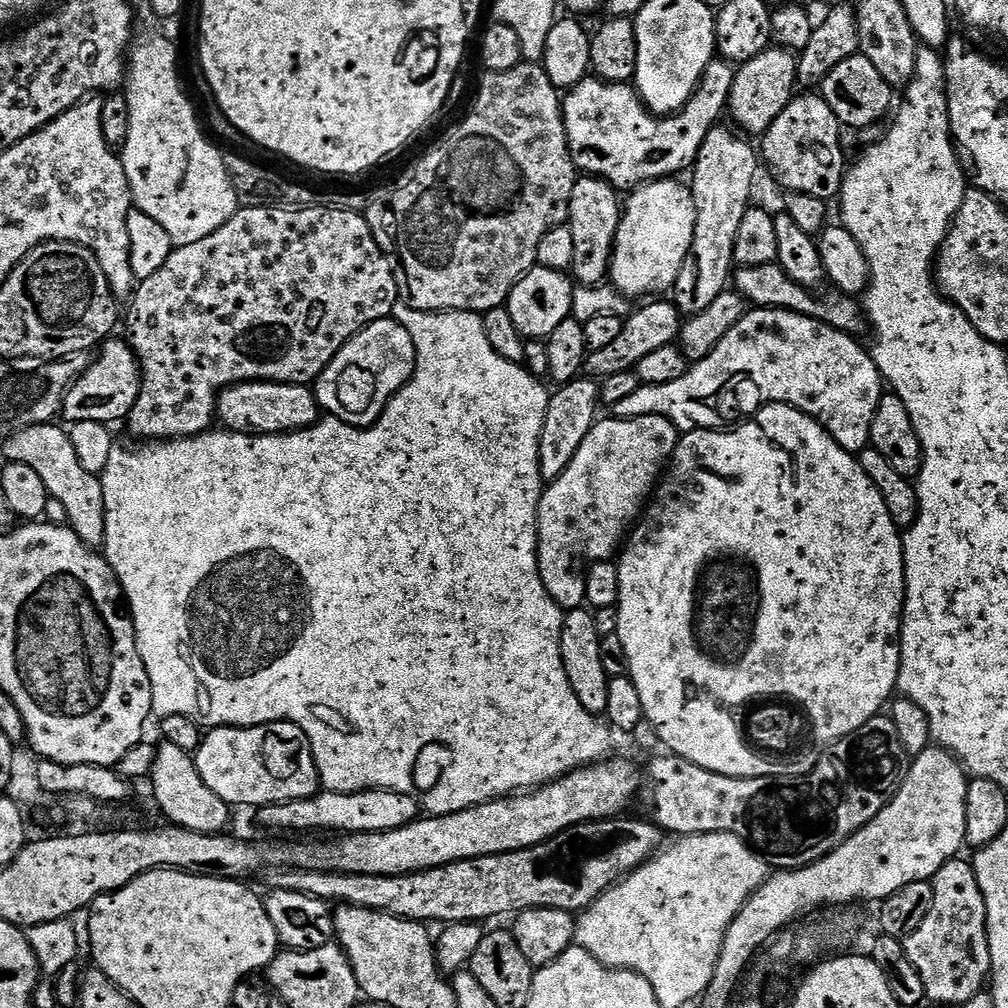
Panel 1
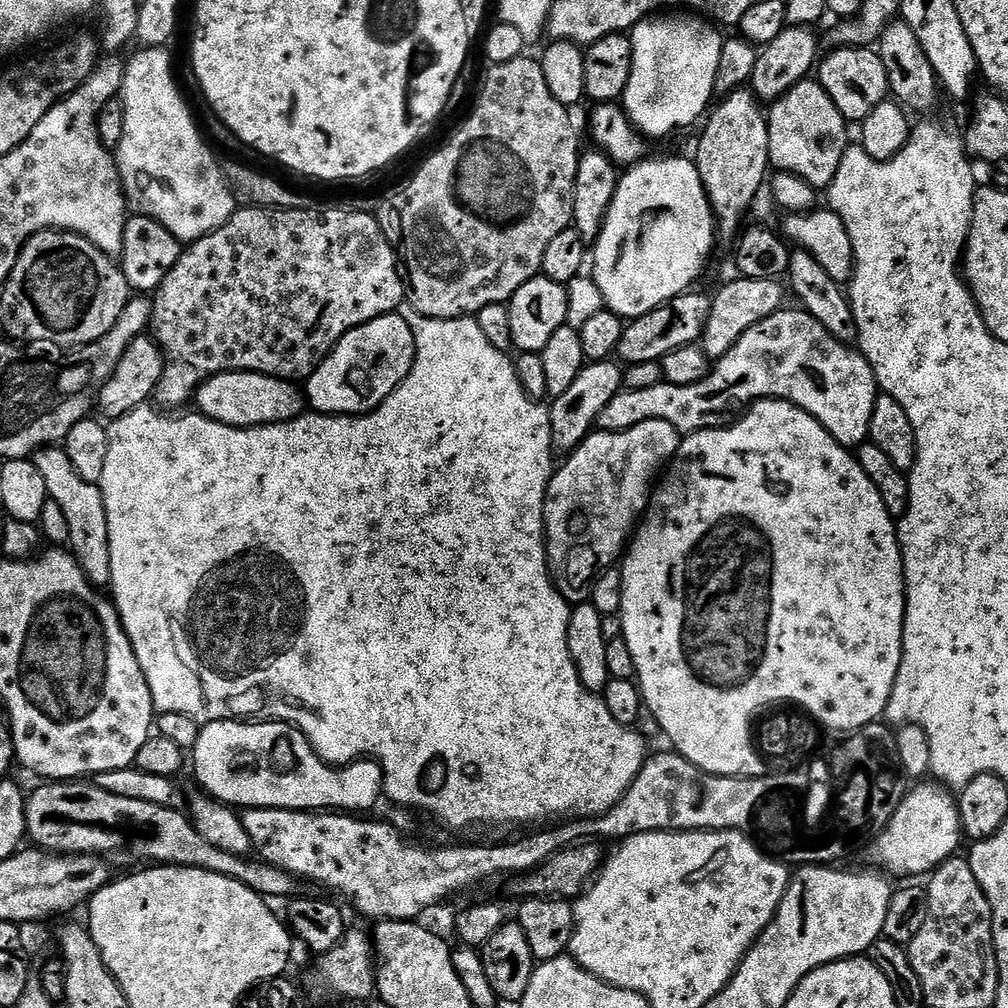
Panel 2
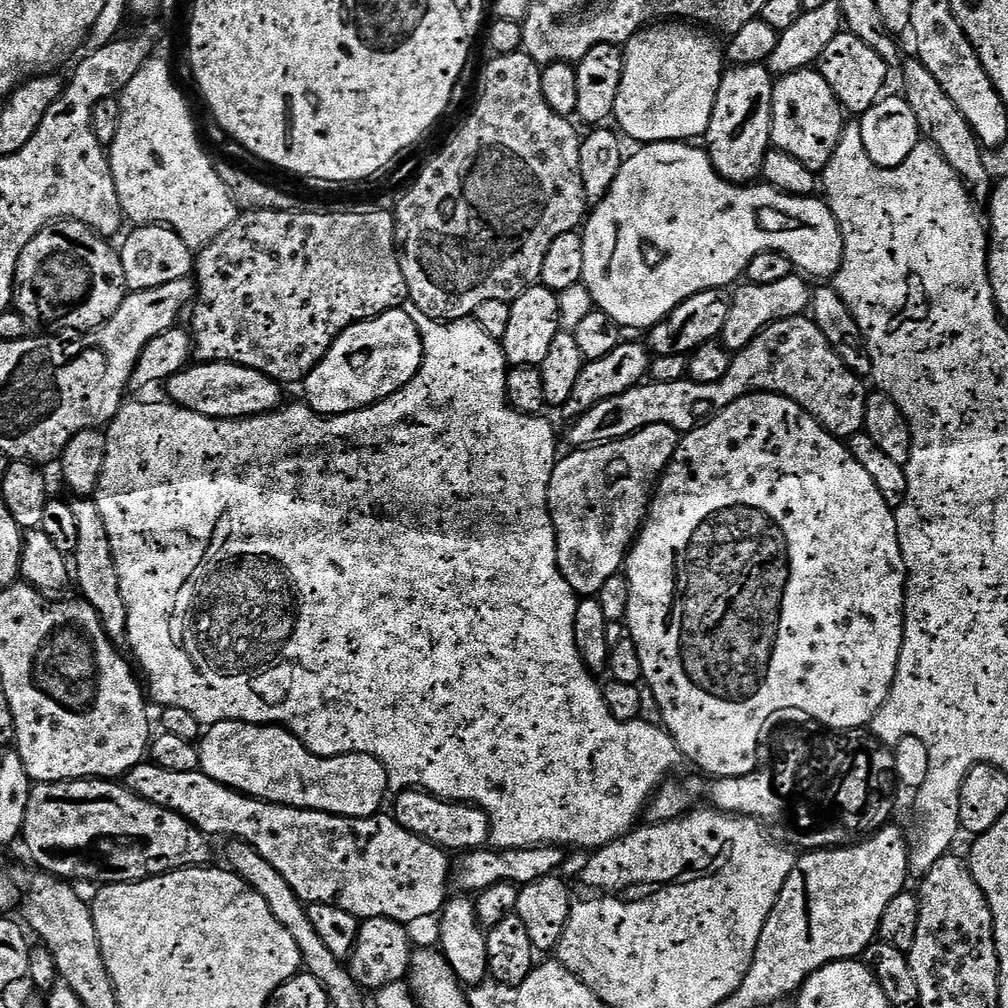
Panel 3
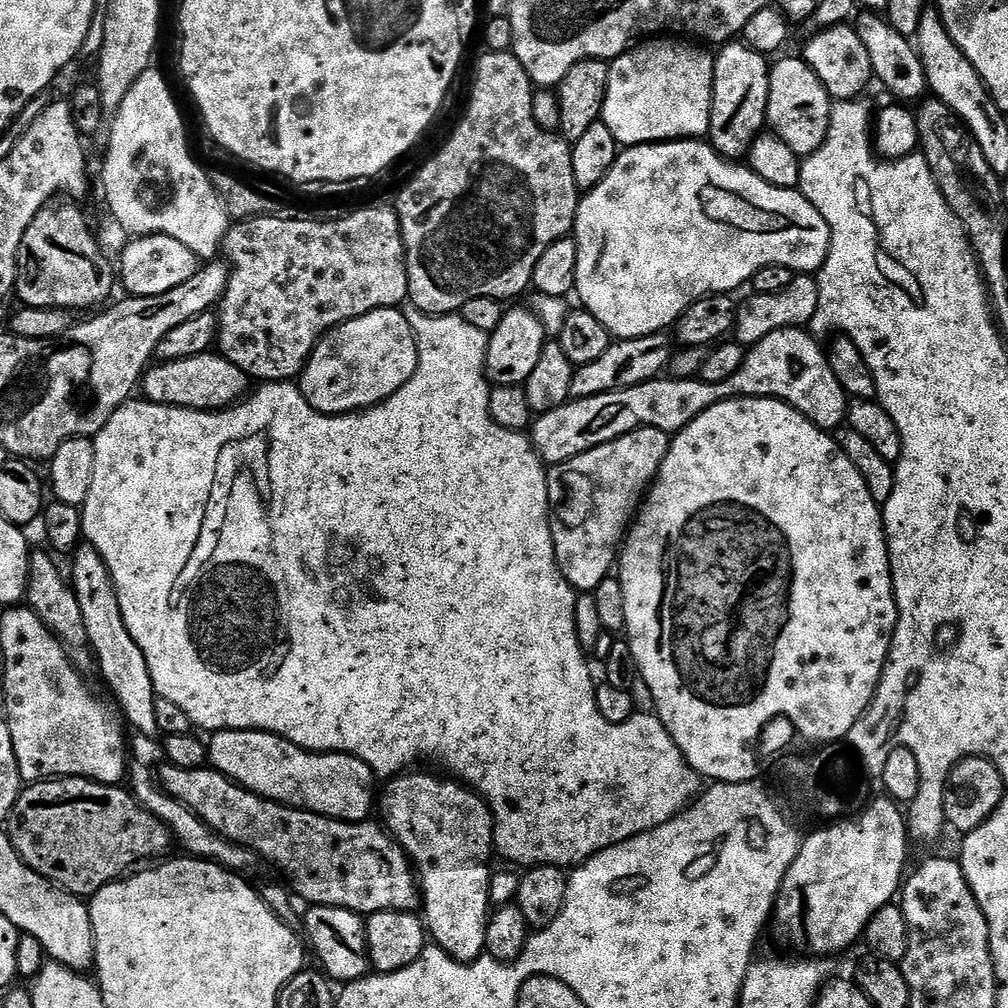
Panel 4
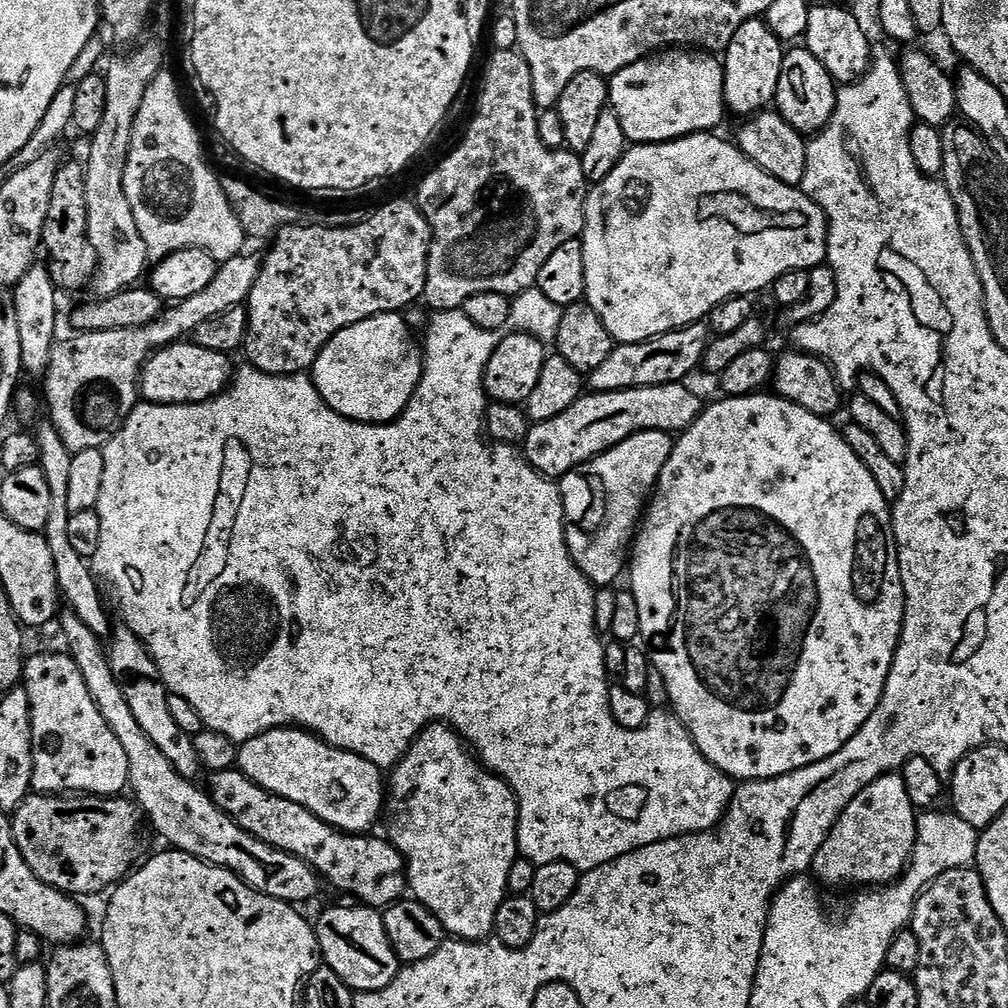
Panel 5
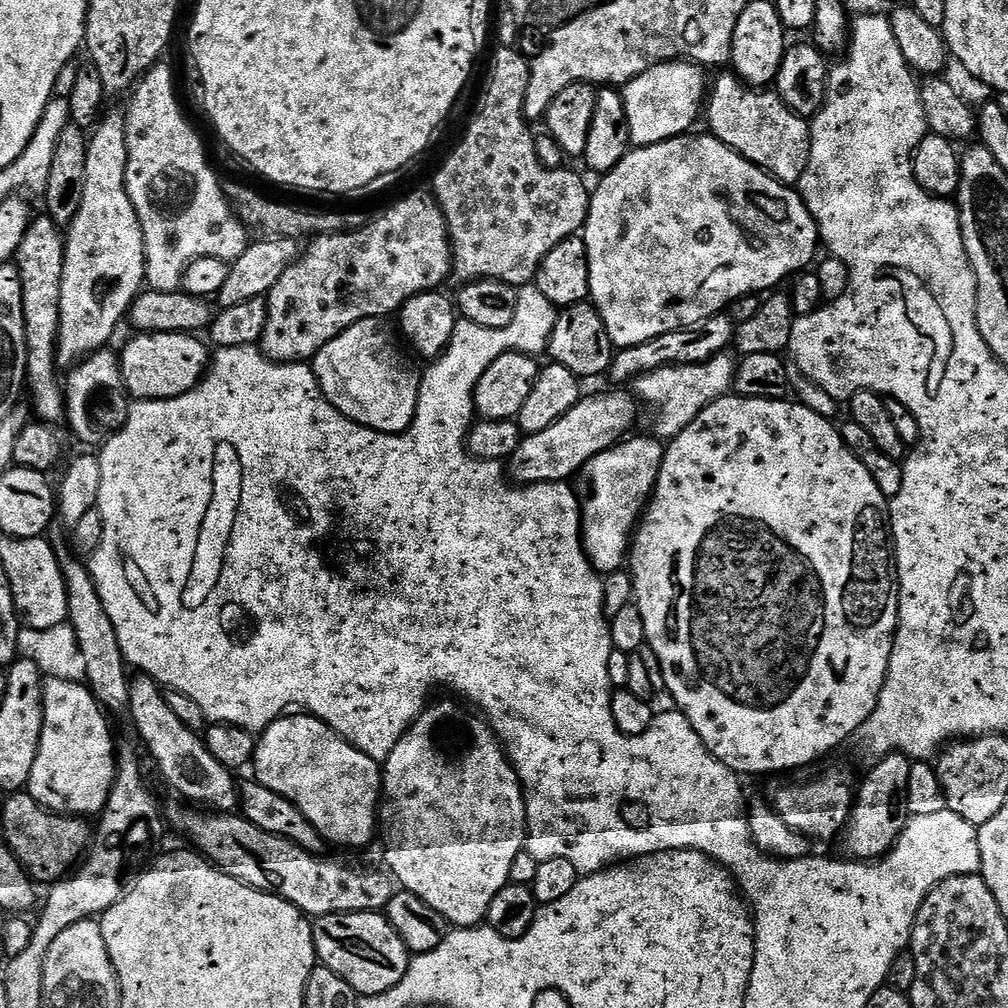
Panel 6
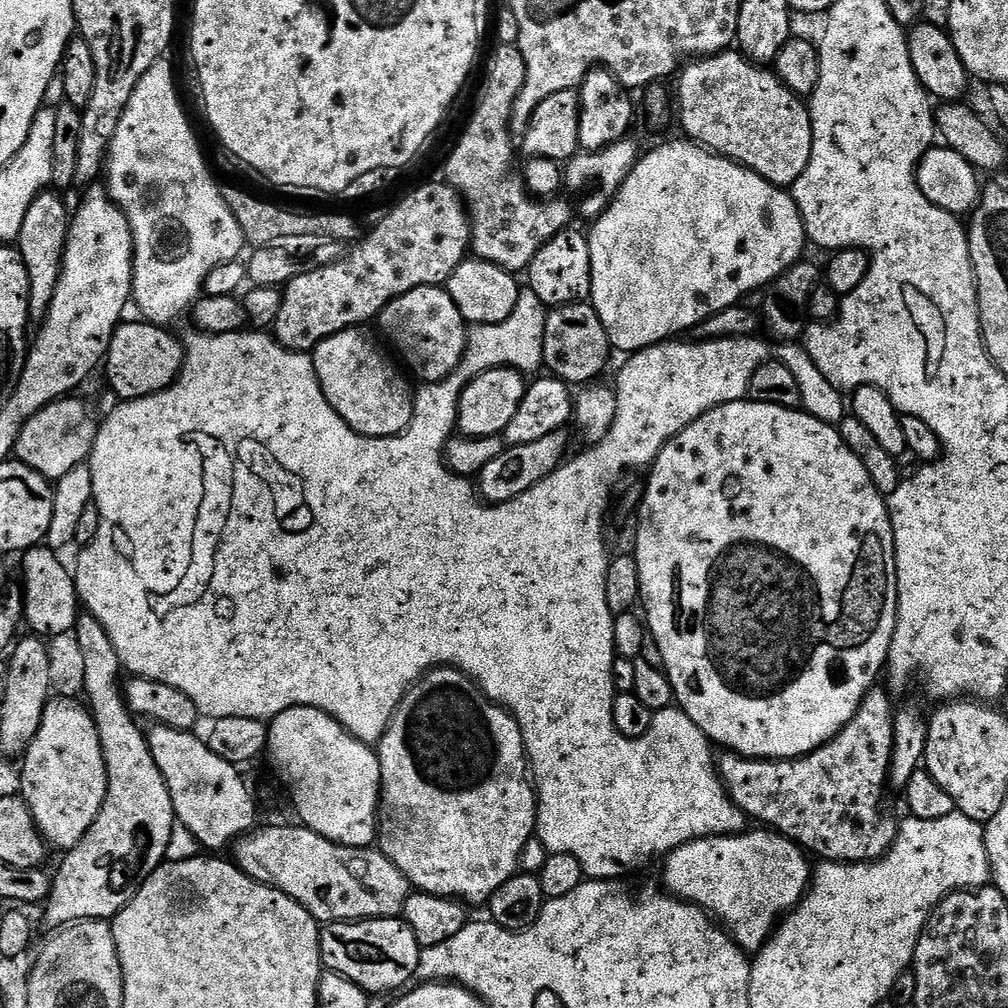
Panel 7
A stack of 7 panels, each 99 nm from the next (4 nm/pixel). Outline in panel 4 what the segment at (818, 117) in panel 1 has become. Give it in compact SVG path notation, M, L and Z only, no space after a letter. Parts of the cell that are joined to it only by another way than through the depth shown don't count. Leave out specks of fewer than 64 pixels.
M799 55L788 56L771 65L770 98L768 99L767 123L775 135L781 136L801 158L814 154L826 138L830 126L830 114L834 103L826 86L814 74L814 70Z

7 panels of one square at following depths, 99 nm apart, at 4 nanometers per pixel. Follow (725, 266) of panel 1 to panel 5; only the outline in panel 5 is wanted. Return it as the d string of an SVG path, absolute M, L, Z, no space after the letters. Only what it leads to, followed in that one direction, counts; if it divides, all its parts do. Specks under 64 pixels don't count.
M763 19L747 20L730 38L730 46L722 53L724 66L724 107L739 118L751 118L767 109L776 99L778 78L782 74L785 45Z

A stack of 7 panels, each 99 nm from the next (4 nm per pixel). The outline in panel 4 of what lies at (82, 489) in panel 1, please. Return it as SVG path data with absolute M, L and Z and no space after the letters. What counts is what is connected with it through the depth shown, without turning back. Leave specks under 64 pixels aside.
M87 542L81 543L71 560L70 583L76 589L76 597L82 606L82 618L95 663L100 663L100 672L104 675L109 690L116 695L125 718L136 727L135 731L142 736L159 737L161 730L156 713L158 697L150 678L150 666L146 666L146 658L138 642L134 642L134 638L130 638L130 630L126 630L116 583L112 580L110 570L98 550Z

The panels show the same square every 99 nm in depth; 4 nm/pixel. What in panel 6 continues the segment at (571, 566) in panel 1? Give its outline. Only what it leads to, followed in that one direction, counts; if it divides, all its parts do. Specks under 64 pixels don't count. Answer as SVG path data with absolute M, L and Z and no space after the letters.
M649 435L650 437L635 436L615 444L613 448L607 448L605 452L598 453L590 463L584 465L578 476L578 480L584 483L584 492L582 488L584 552L593 568L601 574L618 572L625 567L630 556L630 545L634 539L634 533L642 519L642 513L648 507L648 501L652 498L652 491L656 489L658 474L664 461L666 448L659 439L653 438L651 435Z

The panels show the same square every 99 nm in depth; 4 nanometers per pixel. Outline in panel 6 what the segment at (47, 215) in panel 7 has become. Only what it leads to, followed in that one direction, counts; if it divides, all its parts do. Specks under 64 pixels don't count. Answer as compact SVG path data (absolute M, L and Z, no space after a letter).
M50 218L33 219L28 225L26 234L20 243L20 250L14 260L22 278L22 308L24 310L24 325L26 326L26 366L28 367L27 391L32 391L36 399L36 412L41 421L53 426L59 425L66 416L66 388L62 383L61 369L56 363L56 349L60 338L60 299L62 298L62 270L64 269L65 233L61 225L55 224Z

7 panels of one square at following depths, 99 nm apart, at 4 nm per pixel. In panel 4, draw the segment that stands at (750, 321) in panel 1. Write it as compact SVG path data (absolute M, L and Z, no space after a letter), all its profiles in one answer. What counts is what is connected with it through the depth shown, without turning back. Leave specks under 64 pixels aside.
M804 328L774 330L774 334L766 334L762 342L747 349L742 366L725 384L707 384L699 378L657 378L633 388L619 388L616 392L594 394L581 400L571 399L535 417L530 429L532 447L545 465L563 466L578 454L614 442L639 428L678 433L710 406L742 396L768 396L773 402L785 400L818 427L839 429L847 421L850 397L834 374L829 353L825 349L823 352L819 343L821 341Z

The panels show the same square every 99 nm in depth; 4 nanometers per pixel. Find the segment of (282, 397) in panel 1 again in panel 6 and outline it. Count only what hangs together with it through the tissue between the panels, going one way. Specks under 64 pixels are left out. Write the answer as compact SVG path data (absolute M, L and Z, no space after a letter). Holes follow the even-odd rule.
M145 332L134 338L119 353L120 373L133 401L169 400L186 394L205 379L210 367L209 345L187 332ZM208 347L208 348L207 348Z

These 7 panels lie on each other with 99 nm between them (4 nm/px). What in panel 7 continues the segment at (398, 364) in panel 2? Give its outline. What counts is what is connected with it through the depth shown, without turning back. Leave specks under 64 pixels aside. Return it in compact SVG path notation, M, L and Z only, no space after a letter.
M363 331L339 332L326 338L315 348L311 358L316 377L332 409L356 432L361 432L363 436L399 436L407 432L412 417L416 415L418 404L414 399L414 388L412 392L408 385L409 377L403 371L400 373L388 361L387 354L370 337L363 336L360 332Z

